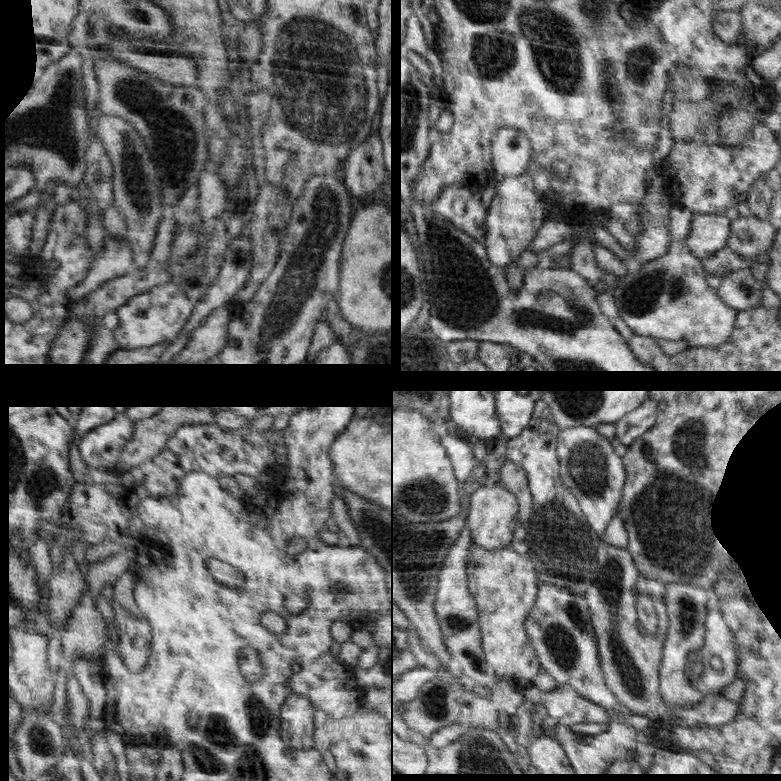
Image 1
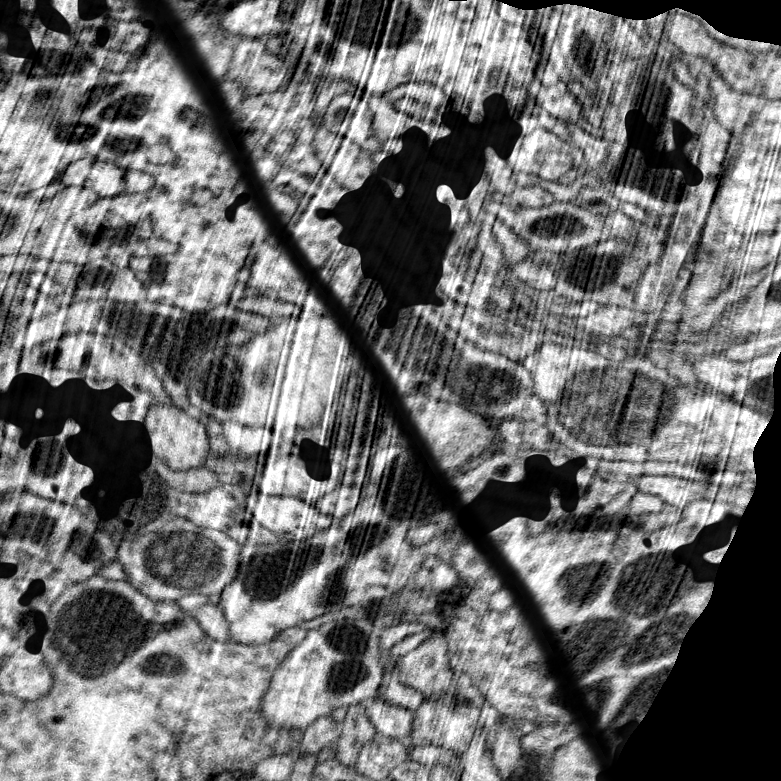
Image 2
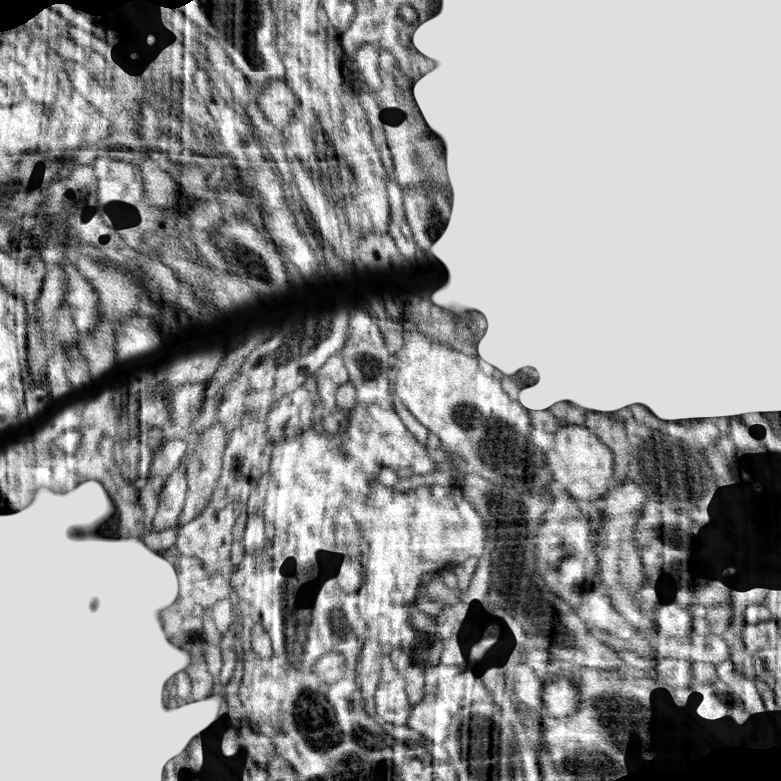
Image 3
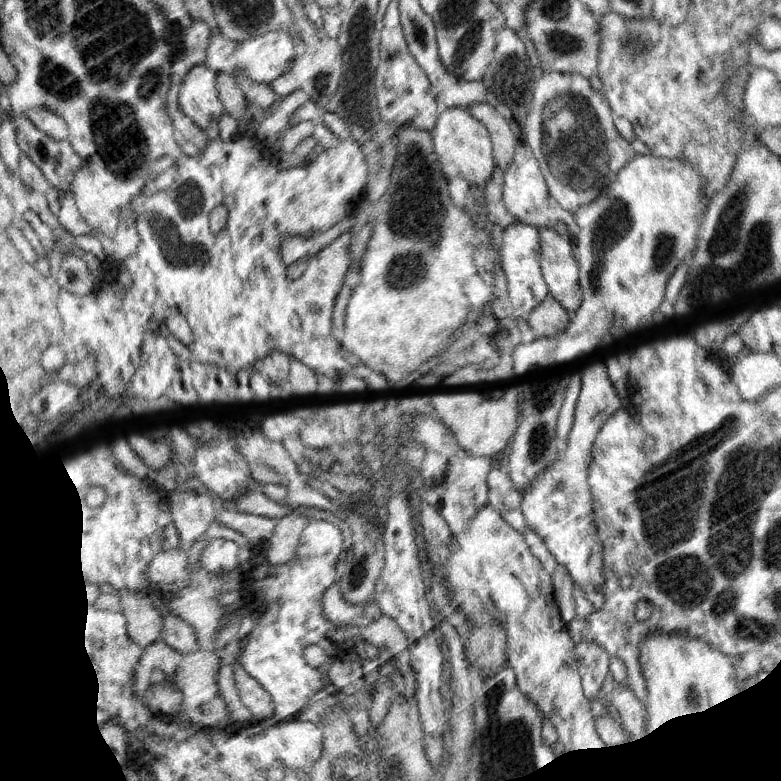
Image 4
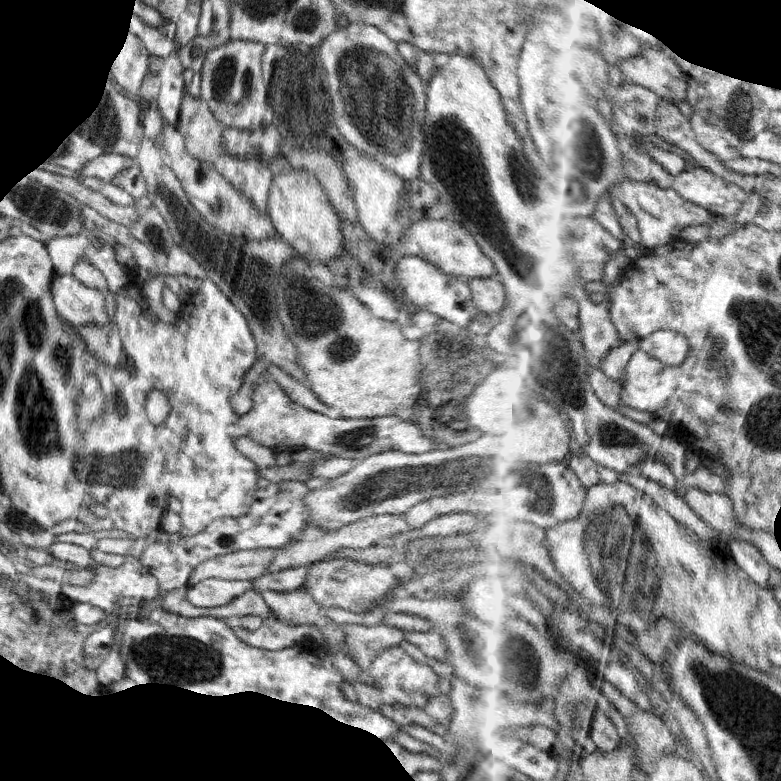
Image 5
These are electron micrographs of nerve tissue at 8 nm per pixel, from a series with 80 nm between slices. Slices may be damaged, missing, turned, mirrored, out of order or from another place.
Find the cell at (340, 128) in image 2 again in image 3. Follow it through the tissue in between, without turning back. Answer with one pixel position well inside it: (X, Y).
(173, 497)

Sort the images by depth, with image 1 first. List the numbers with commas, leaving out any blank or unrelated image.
1, 2, 5, 3, 4

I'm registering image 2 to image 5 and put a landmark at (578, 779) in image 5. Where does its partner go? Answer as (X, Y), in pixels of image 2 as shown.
(698, 244)

